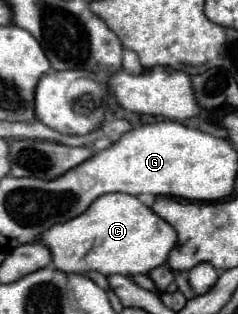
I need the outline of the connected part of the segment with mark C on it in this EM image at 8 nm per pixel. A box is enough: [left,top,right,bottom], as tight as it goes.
[38,193,176,275]

